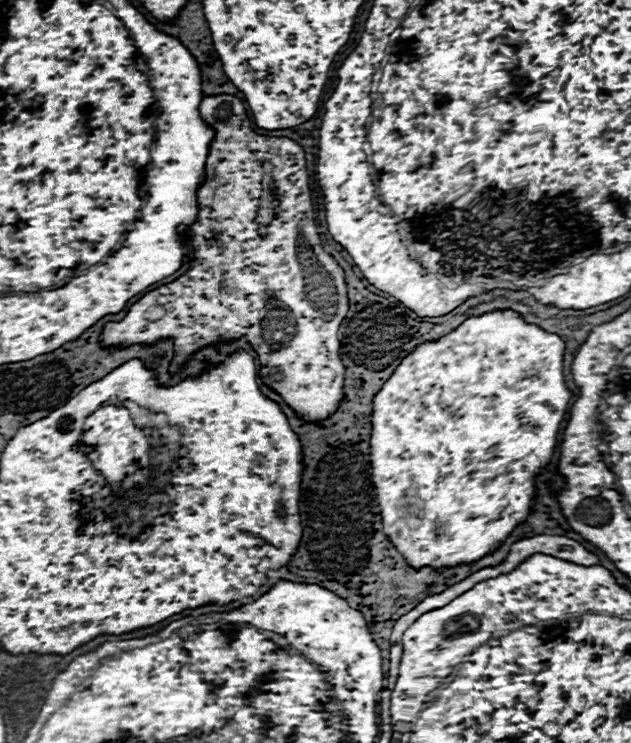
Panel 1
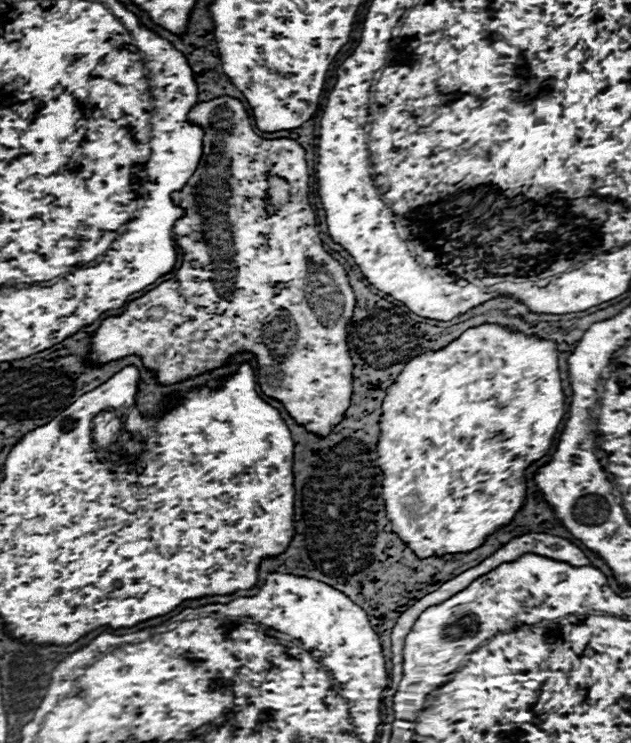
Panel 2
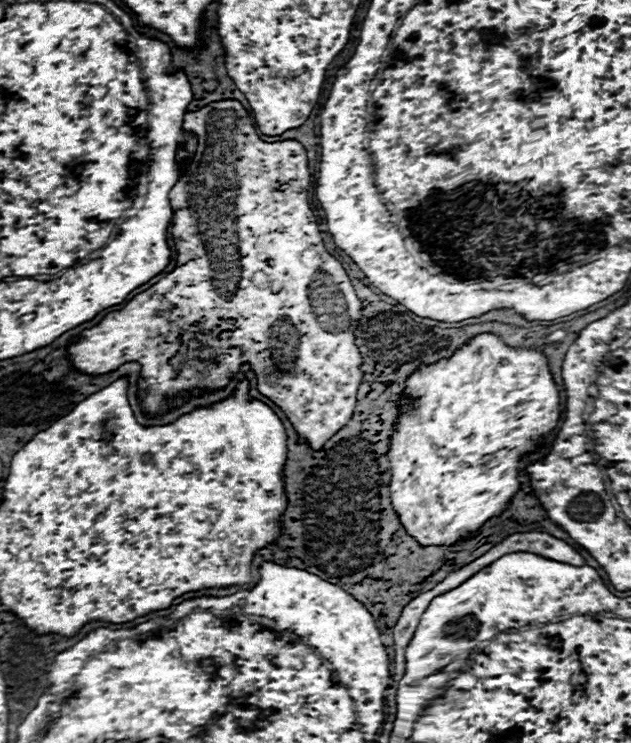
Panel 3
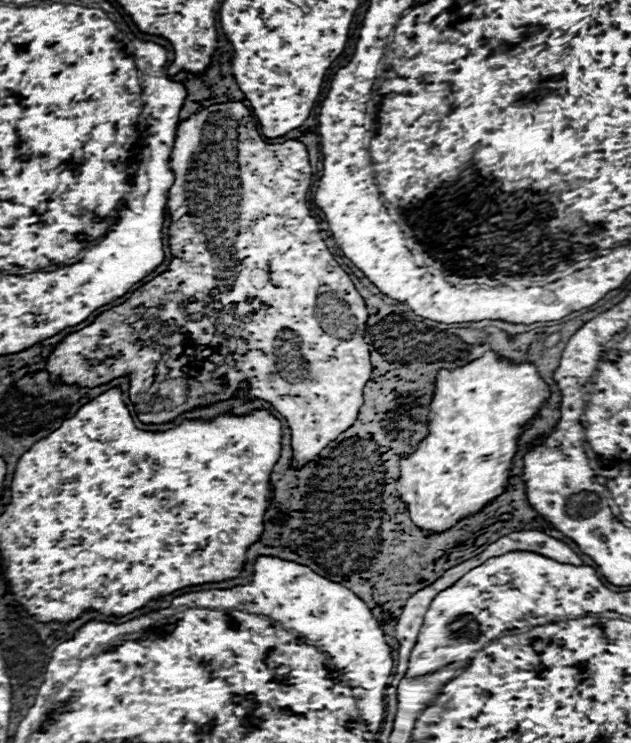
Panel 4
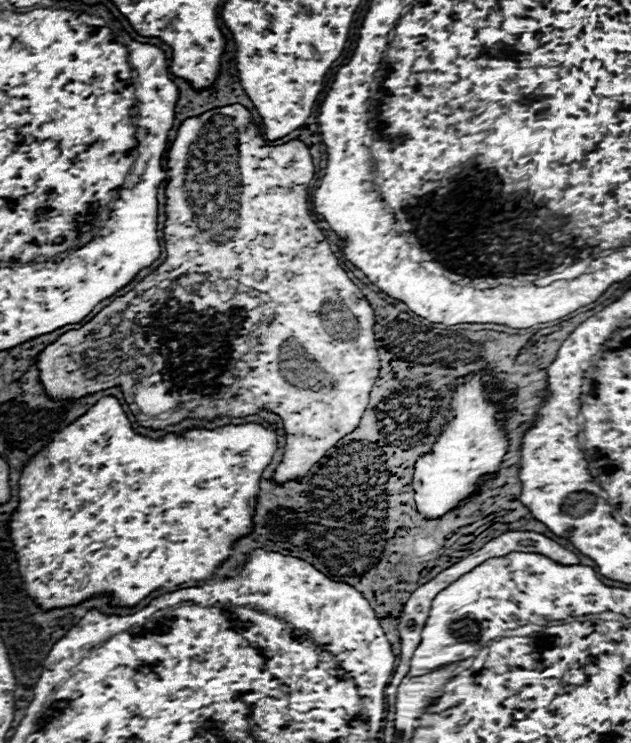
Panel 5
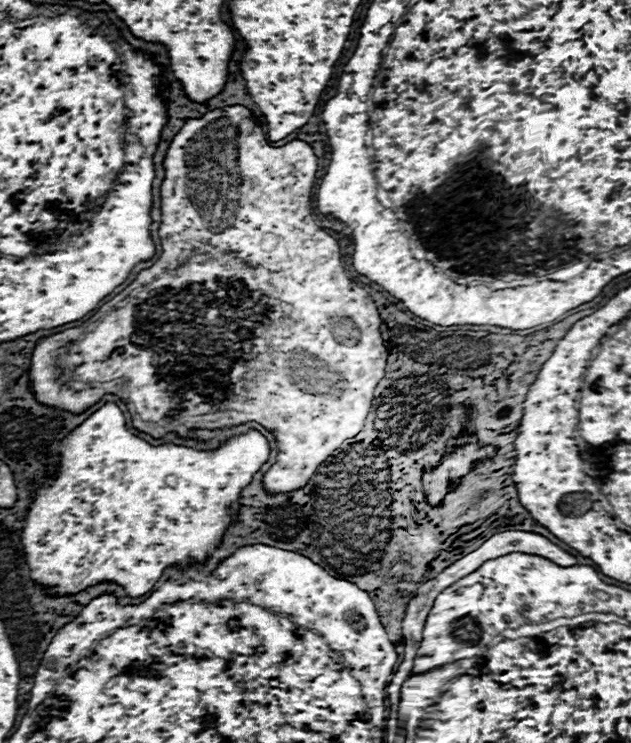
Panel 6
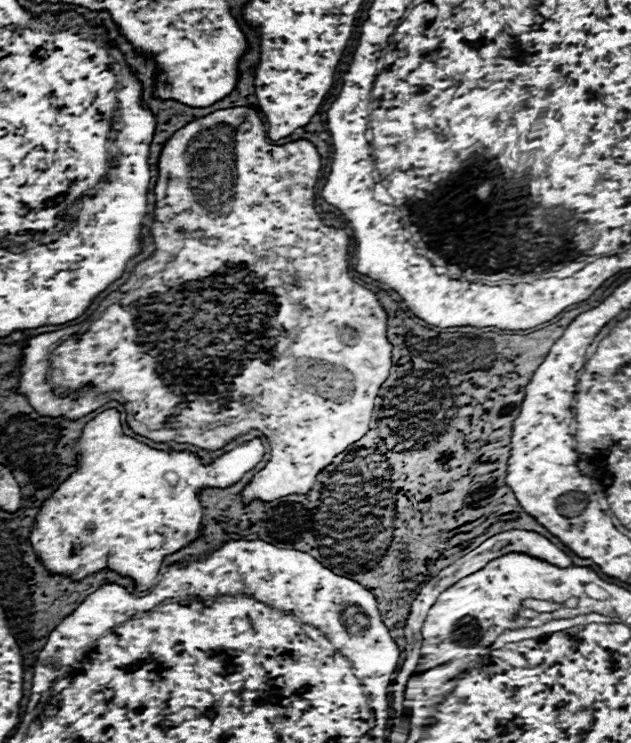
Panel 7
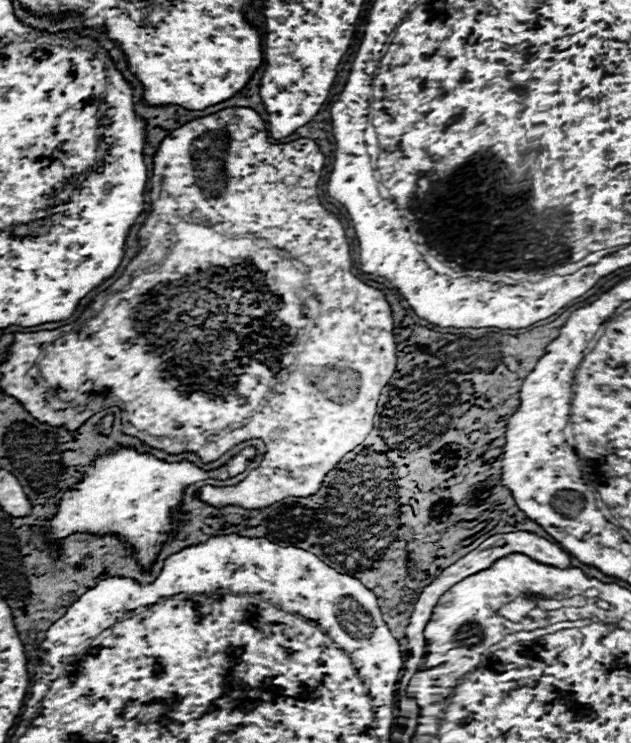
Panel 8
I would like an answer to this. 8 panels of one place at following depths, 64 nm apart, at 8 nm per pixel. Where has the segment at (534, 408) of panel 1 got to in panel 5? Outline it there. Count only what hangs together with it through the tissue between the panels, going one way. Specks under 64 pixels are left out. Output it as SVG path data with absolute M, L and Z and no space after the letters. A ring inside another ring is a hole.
M470 376L464 386L454 388L454 418L434 444L434 452L422 456L414 468L414 492L418 512L424 516L442 516L464 498L472 484L488 472L494 472L508 448L504 432L494 422L494 406L482 392L478 376Z

